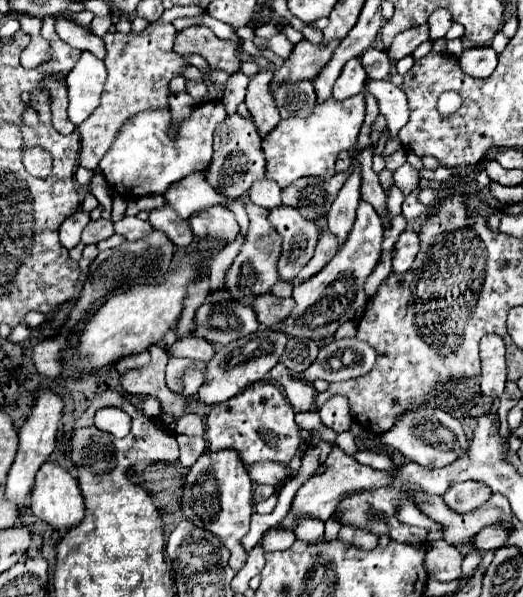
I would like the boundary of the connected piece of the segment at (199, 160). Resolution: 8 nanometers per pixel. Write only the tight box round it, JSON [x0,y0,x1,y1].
[99,101,227,197]

